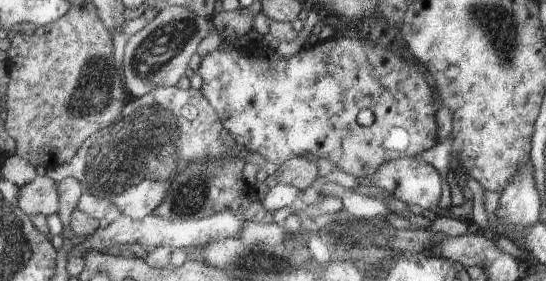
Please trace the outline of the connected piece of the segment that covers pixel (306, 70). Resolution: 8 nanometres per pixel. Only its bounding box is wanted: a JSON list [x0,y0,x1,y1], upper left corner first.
[197,33,438,177]

